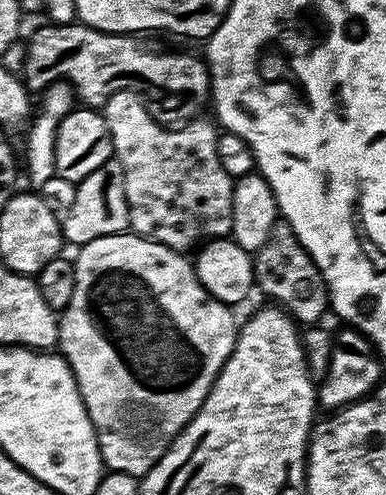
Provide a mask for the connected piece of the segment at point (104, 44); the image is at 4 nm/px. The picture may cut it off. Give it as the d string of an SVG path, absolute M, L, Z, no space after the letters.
M45 24L39 30L34 30L30 34L30 39L24 42L25 58L22 61L20 67L21 73L24 75L24 81L27 90L31 92L41 92L47 90L49 86L54 82L68 82L70 83L77 101L79 103L85 104L90 108L102 108L105 107L106 101L112 97L112 95L118 90L132 90L142 95L143 99L148 103L148 109L150 115L157 120L157 122L162 123L163 126L167 128L177 127L179 124L185 124L201 115L202 105L207 105L208 99L210 98L210 68L205 61L202 62L194 54L173 54L170 50L153 50L150 46L145 46L144 43L138 42L137 37L128 34L109 34L103 30L97 30L91 26L83 26L81 24L71 24L69 26L55 26L53 24Z

